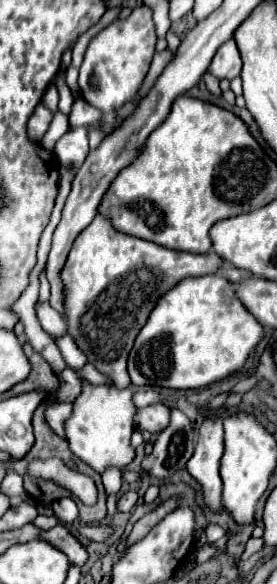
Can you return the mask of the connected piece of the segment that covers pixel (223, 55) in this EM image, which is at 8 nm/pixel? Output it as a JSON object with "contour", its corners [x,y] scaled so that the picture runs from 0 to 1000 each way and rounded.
{"contour":[[[838,68],[838,72],[816,72],[809,79],[794,79],[794,86],[780,89],[751,120],[794,137],[801,134],[838,137],[866,127],[866,113],[874,113],[874,99],[866,99],[852,68]]]}

